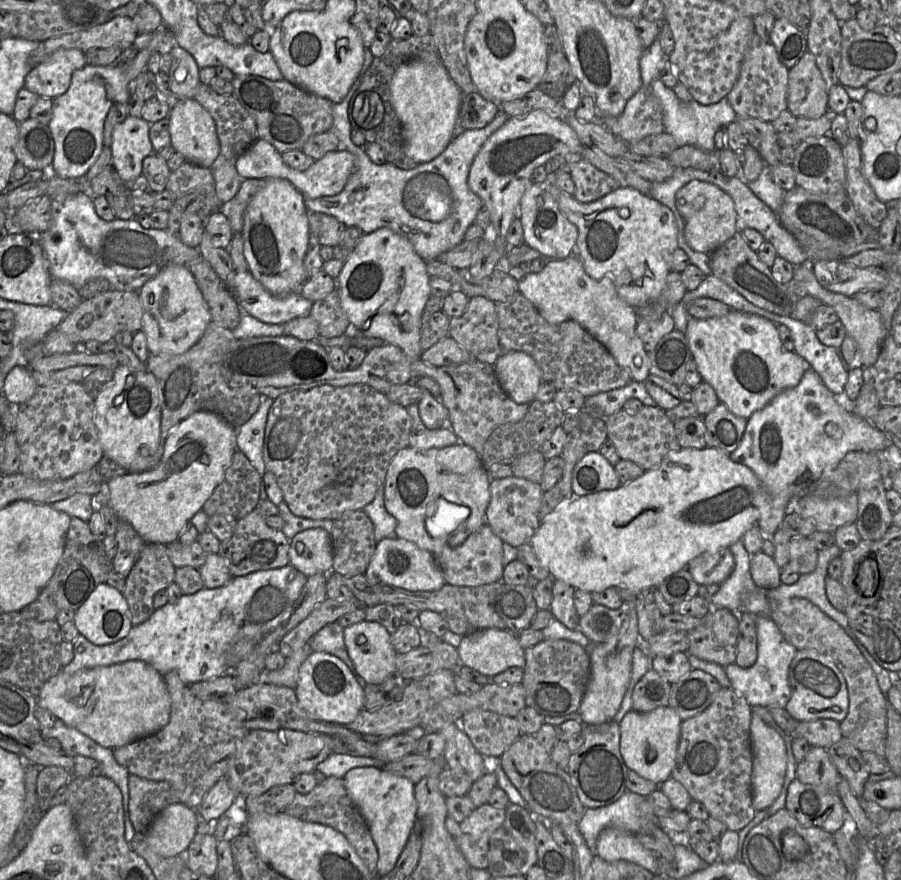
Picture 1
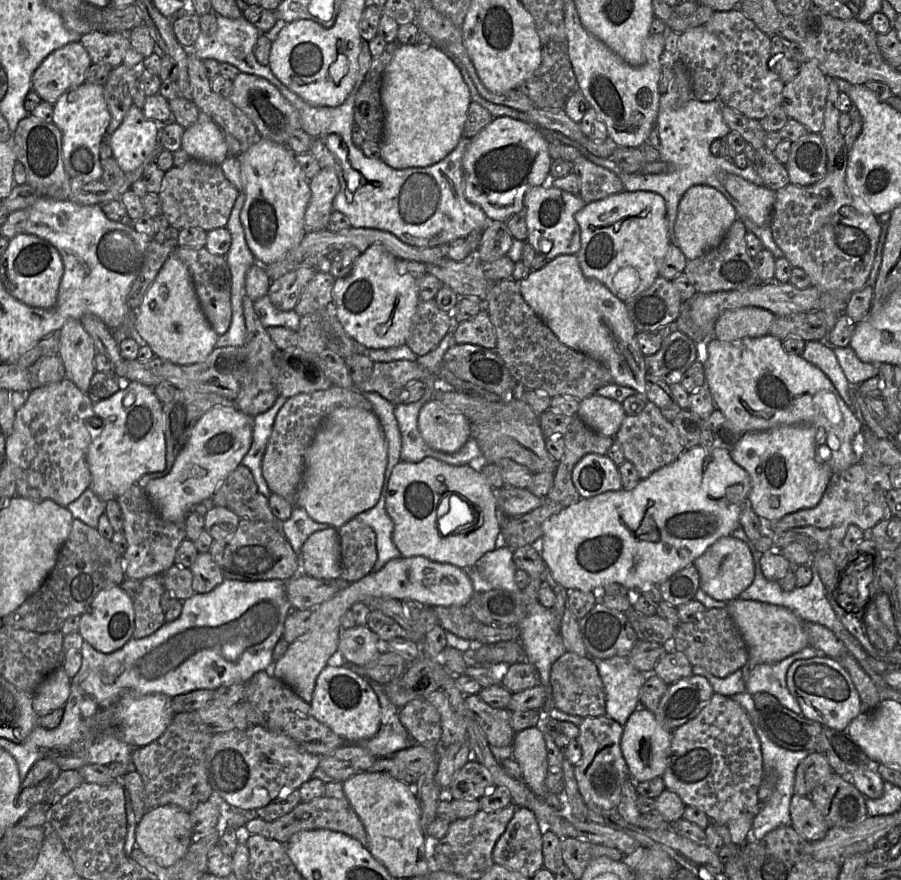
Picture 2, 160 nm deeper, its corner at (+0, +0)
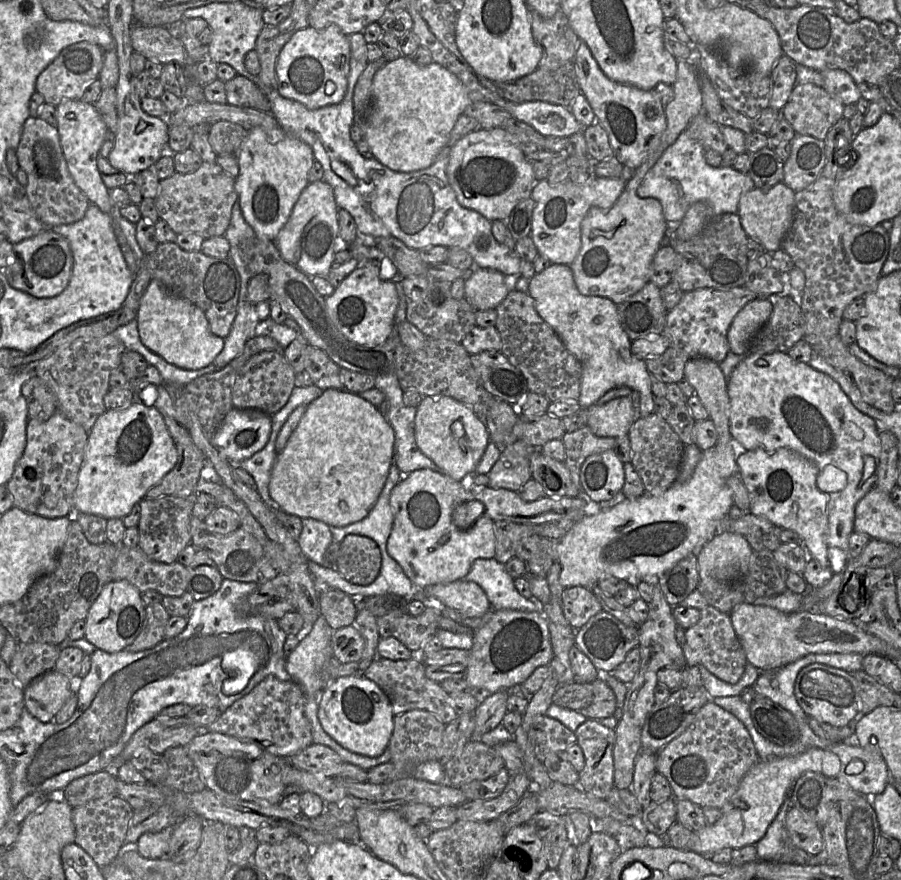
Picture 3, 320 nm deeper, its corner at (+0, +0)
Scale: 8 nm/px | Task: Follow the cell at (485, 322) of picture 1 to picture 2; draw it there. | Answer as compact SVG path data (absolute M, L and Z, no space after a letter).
M485 308L474 318L455 324L452 331L458 344L475 344L496 350L497 334Z

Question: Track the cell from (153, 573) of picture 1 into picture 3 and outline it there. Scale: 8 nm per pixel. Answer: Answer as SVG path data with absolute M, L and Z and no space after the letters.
M161 602L145 606L143 628L135 640L124 650L140 652L150 649L165 639L165 627L170 615Z

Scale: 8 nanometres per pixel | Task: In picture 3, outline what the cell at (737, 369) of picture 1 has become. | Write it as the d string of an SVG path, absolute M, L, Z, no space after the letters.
M774 352L770 354L748 353L738 366L733 370L727 381L727 392L730 399L730 432L747 451L755 449L764 449L767 452L774 452L780 448L787 448L809 461L813 462L818 468L817 487L827 496L828 528L827 544L832 548L839 548L848 552L849 537L854 532L855 508L857 503L876 486L877 467L881 453L881 442L879 437L880 428L876 421L870 416L859 411L851 402L849 397L843 392L840 385L829 375L817 371L808 363L797 362L793 360L786 352Z

